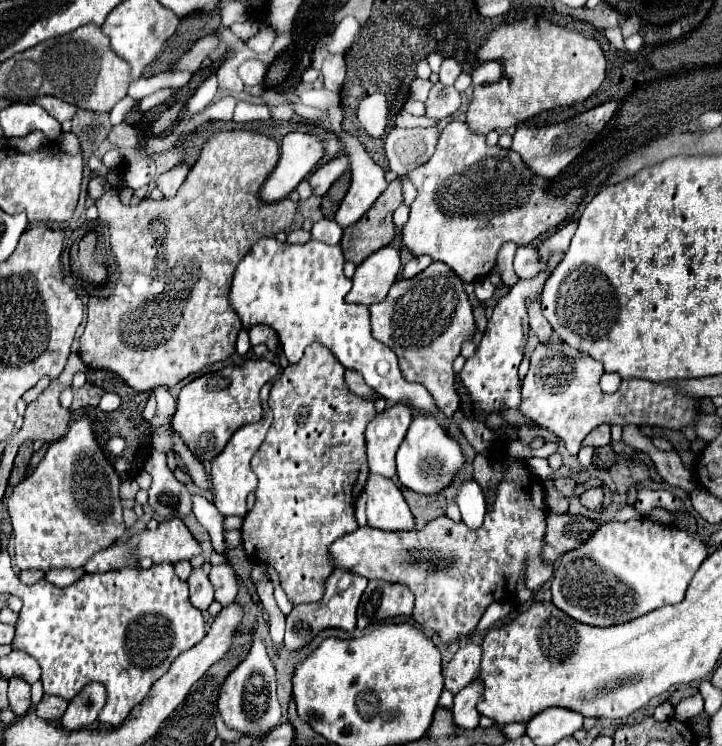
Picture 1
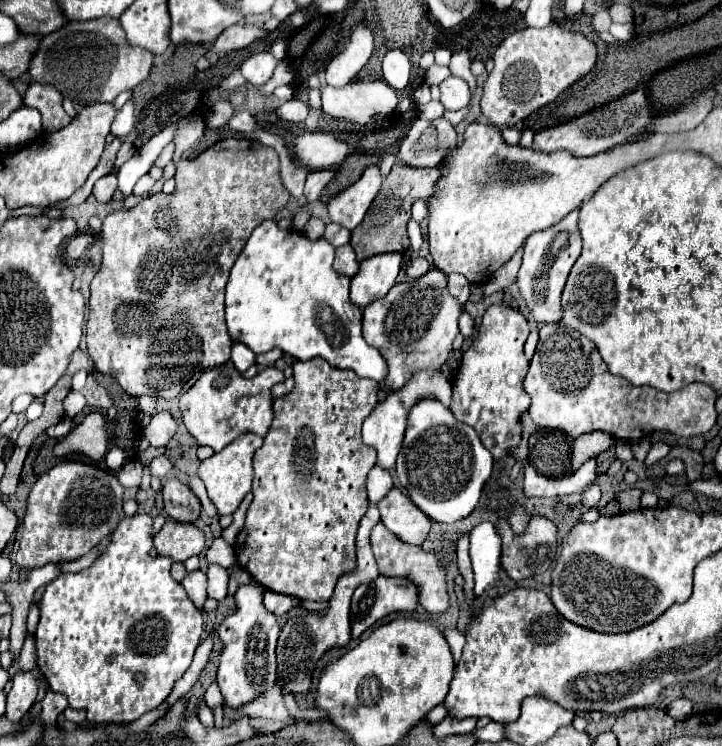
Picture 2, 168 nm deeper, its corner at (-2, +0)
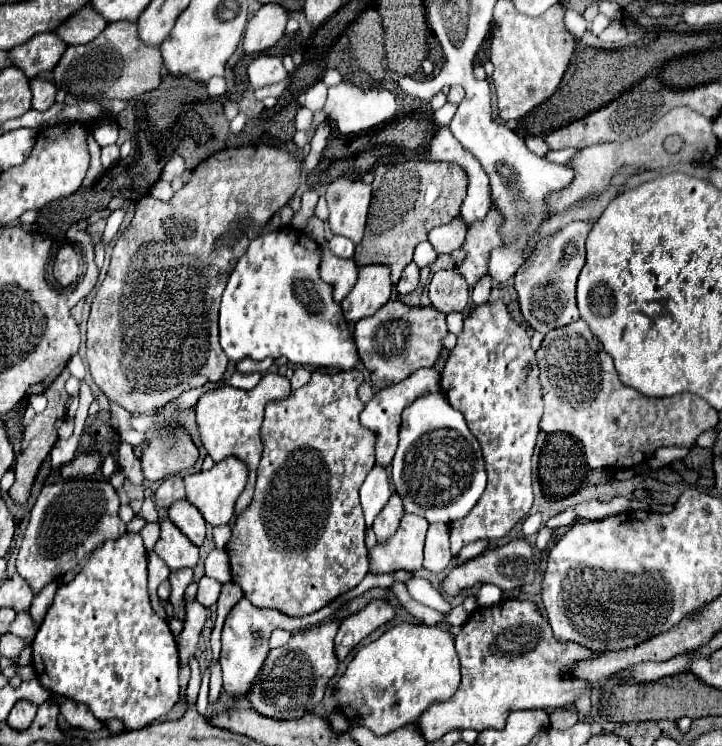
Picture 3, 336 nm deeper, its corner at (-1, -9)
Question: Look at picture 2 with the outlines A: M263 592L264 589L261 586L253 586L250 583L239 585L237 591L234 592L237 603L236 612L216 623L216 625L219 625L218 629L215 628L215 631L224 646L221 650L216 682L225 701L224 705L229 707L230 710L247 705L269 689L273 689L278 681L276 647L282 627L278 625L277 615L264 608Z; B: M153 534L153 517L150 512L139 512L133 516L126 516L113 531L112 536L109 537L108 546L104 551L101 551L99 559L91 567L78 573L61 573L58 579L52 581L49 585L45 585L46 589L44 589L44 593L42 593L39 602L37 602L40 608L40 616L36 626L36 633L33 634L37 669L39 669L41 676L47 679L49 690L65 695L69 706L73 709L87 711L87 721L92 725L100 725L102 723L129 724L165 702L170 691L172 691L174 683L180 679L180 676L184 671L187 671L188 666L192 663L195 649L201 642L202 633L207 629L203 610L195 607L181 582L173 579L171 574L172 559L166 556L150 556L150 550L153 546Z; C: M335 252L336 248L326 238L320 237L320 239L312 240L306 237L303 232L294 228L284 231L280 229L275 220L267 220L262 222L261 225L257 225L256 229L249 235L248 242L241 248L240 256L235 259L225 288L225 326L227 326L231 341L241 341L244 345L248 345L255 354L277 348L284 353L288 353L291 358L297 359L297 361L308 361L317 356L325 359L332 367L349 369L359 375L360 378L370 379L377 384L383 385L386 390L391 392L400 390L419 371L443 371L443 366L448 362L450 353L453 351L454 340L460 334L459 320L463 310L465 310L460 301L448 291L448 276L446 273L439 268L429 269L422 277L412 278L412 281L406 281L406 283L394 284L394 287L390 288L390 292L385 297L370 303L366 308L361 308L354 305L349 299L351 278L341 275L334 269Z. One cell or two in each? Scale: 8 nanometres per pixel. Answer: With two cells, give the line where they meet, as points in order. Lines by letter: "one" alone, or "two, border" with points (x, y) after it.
A: one
B: one
C: two, border (363, 308), (361, 318), (362, 336), (387, 362), (388, 372), (383, 385)

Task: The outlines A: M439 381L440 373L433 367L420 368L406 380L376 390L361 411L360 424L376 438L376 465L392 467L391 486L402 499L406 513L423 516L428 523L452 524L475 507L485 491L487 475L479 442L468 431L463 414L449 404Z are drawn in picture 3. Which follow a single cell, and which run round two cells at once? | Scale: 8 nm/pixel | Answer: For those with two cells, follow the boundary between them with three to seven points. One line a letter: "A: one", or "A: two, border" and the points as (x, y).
A: two, border (440, 390), (421, 394), (402, 410), (397, 447), (390, 465)

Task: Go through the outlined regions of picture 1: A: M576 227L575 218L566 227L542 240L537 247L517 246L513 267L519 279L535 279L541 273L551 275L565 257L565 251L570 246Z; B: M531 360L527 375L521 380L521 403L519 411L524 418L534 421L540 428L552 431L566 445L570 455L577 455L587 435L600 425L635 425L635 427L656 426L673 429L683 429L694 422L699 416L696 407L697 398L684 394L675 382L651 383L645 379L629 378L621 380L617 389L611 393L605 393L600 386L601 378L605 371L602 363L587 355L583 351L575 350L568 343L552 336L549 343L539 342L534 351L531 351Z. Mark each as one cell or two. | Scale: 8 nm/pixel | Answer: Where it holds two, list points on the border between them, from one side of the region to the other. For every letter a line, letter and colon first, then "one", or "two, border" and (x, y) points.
A: two, border (537, 247), (538, 256), (542, 261), (554, 251), (564, 252)
B: one

